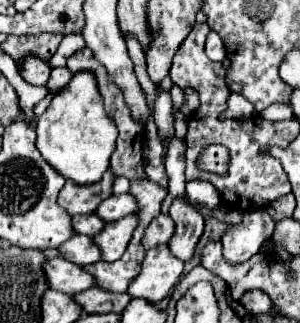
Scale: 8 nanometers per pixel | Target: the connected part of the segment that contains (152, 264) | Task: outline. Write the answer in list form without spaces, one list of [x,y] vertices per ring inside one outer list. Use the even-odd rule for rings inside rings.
[[[168,244],[154,246],[148,250],[140,276],[130,284],[128,294],[132,298],[148,298],[150,302],[160,302],[178,284],[184,272],[184,262],[170,254]]]

